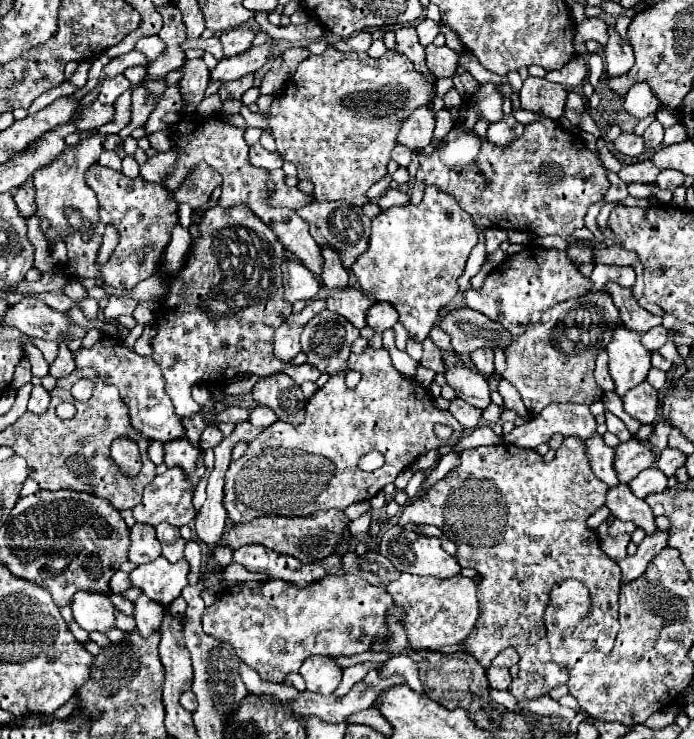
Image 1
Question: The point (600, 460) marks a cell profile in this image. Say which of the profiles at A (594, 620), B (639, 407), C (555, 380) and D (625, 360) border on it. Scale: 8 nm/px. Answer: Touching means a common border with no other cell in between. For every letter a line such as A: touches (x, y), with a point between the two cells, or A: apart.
A: touches (591, 466)
B: apart
C: apart
D: apart

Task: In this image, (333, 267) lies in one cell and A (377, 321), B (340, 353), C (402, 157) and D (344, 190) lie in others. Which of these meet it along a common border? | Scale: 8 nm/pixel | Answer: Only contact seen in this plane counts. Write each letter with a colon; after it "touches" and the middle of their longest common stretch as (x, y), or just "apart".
A: apart
B: apart
C: apart
D: apart

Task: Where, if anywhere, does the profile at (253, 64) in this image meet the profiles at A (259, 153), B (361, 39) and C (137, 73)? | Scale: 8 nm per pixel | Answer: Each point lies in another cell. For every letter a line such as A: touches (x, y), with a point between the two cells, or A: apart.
A: apart
B: apart
C: apart

